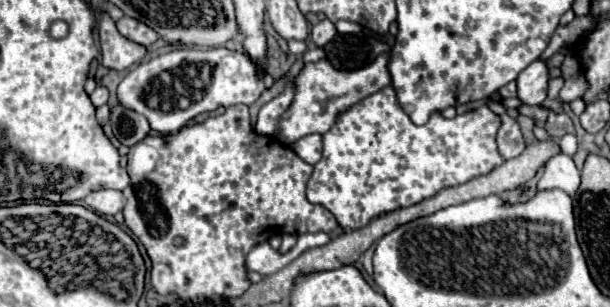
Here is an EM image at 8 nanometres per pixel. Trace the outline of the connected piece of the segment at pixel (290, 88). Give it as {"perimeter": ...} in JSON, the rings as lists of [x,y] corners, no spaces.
{"perimeter":[[[290,80],[290,84],[284,88],[284,92],[280,96],[276,96],[274,100],[270,100],[268,104],[264,104],[260,109],[255,125],[255,131],[262,136],[274,136],[276,132],[276,124],[278,124],[280,116],[289,108],[294,100],[294,80]]]}

